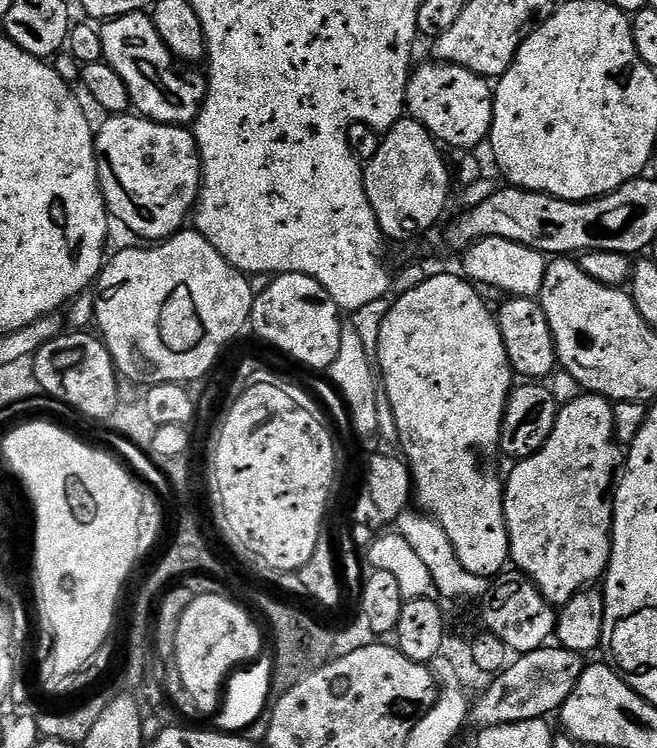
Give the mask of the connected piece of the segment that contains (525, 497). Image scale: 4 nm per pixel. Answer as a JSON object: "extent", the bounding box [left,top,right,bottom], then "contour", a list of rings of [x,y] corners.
{"extent":[503,395,622,606],"contour":[[[580,395],[584,396],[557,411],[546,446],[530,458],[515,461],[512,473],[503,481],[511,563],[520,567],[517,569],[538,586],[553,606],[563,606],[585,588],[593,587],[607,573],[612,557],[612,495],[622,464],[622,448],[616,443],[613,405],[608,397]]]}

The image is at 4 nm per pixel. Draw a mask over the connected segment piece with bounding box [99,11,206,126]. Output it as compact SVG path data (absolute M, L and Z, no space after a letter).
M147 11L131 12L122 18L107 21L99 29L104 51L103 63L116 71L118 78L126 82L131 107L139 115L156 120L159 124L188 126L195 121L200 107L204 105L206 80L203 75L196 76L192 84L176 73L177 61L172 51L162 42Z

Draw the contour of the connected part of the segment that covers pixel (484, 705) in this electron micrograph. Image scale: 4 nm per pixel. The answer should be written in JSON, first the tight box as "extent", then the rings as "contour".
{"extent":[470,646,586,728],"contour":[[[545,646],[517,655],[470,710],[471,721],[480,728],[502,726],[510,722],[542,720],[559,713],[560,707],[570,698],[578,678],[583,674],[586,660],[583,655],[568,652],[559,646]]]}

